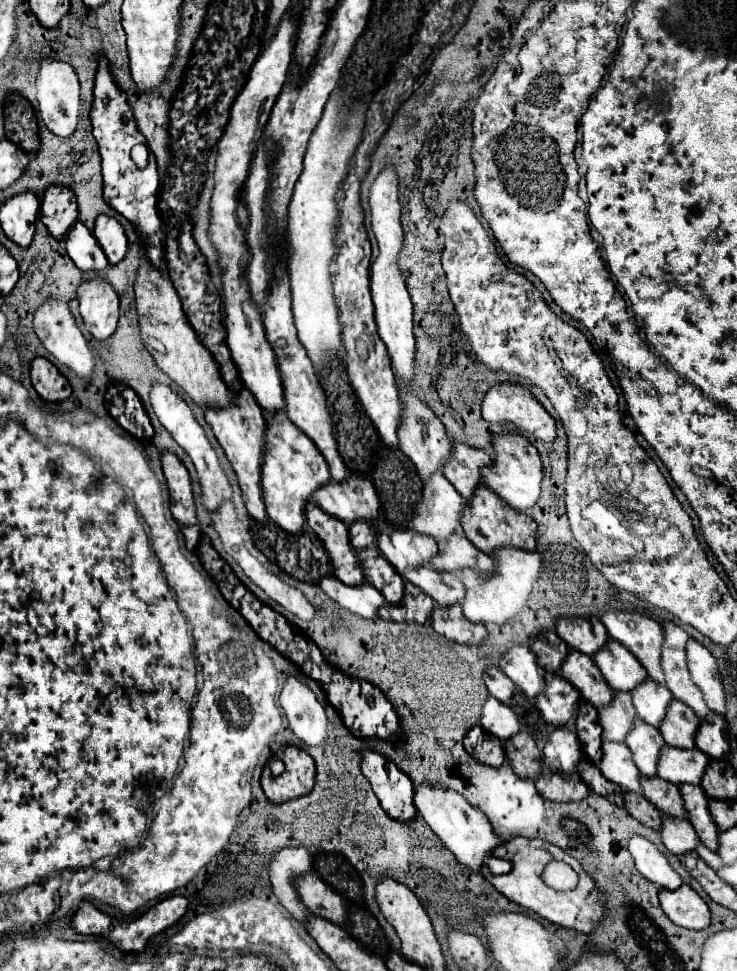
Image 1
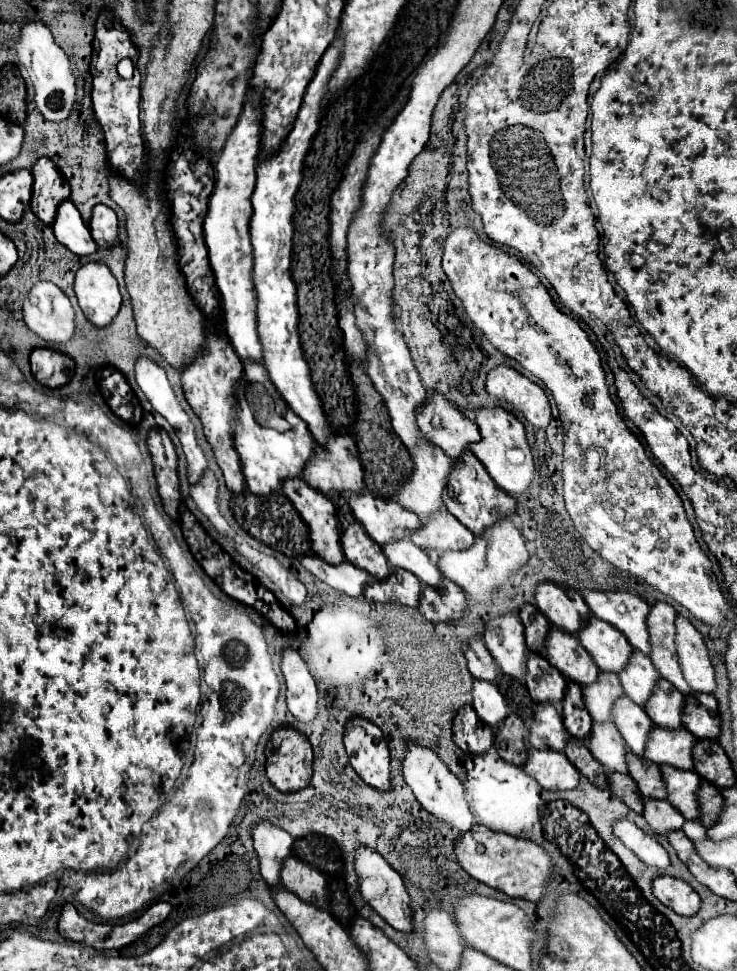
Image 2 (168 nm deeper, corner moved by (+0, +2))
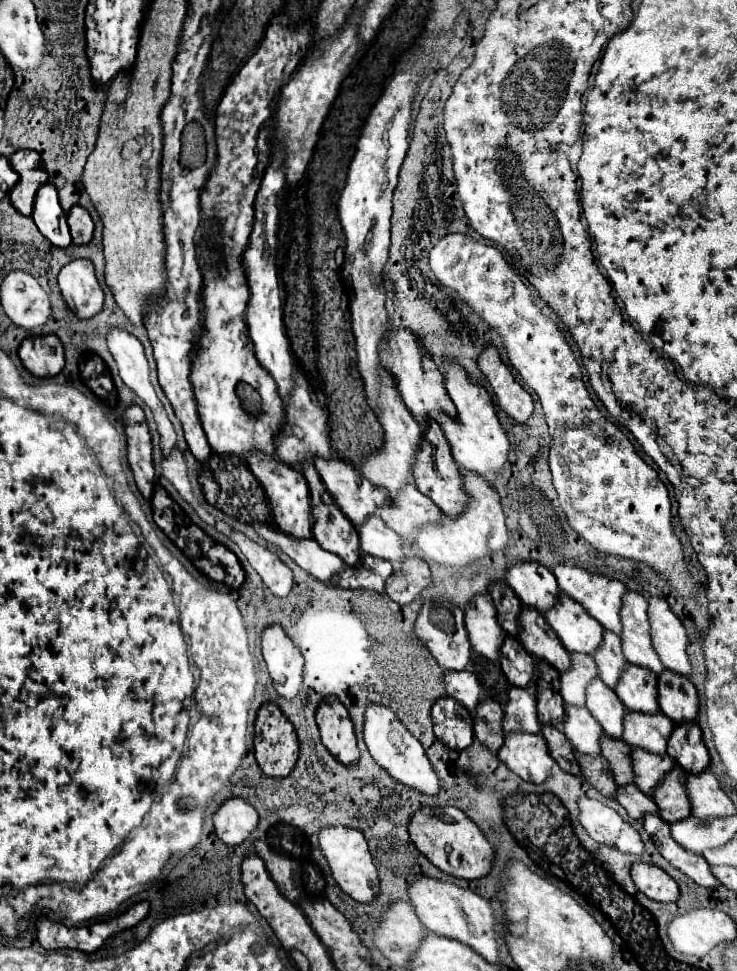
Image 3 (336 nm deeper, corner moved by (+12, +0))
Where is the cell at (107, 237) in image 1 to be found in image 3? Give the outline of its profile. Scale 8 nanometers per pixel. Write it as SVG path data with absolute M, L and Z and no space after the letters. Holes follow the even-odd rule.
M75 205L67 217L69 231L75 245L87 245L93 239L93 219L87 209L81 205Z

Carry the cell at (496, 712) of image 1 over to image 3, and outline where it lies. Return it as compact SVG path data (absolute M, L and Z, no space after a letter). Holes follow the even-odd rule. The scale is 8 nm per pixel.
M455 671L455 673L447 673L445 675L445 687L447 687L447 695L457 699L463 707L467 707L471 713L475 713L477 705L479 705L479 695L481 695L481 687L475 679L473 673L469 671Z

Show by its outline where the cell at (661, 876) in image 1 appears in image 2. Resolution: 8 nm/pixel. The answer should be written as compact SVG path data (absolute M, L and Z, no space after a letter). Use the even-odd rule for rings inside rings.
M617 819L613 823L613 833L647 865L655 865L659 869L665 869L669 865L669 855L663 849L663 845L657 843L653 837L649 837L639 827L635 827L635 823L627 819Z

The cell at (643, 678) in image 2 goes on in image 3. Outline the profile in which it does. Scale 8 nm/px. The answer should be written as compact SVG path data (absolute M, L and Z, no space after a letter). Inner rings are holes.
M605 631L603 645L595 651L593 659L597 661L597 667L599 667L599 679L611 689L615 689L627 665L627 659L621 651L621 639L615 633Z

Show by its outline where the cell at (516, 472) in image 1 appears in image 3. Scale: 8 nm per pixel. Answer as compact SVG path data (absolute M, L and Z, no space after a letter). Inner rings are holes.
M447 365L445 387L451 401L457 407L457 417L459 417L459 421L439 421L451 445L453 459L467 471L473 471L485 479L495 479L497 475L501 475L507 463L509 439L507 439L505 429L499 423L491 395L481 385L473 385L469 377L465 375L465 371L461 371L457 365Z

